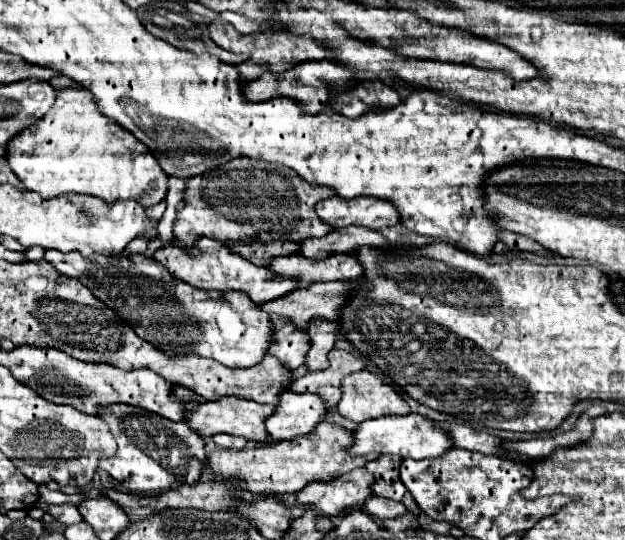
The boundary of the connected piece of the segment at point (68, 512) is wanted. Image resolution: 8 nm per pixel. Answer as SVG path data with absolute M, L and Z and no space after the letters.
M39 498L39 502L35 504L39 510L43 510L45 514L51 514L57 522L63 522L63 524L73 524L73 522L81 522L83 518L81 518L81 514L77 512L77 506L73 506L73 504L59 504L59 506L55 506L55 504L47 504L43 498Z

